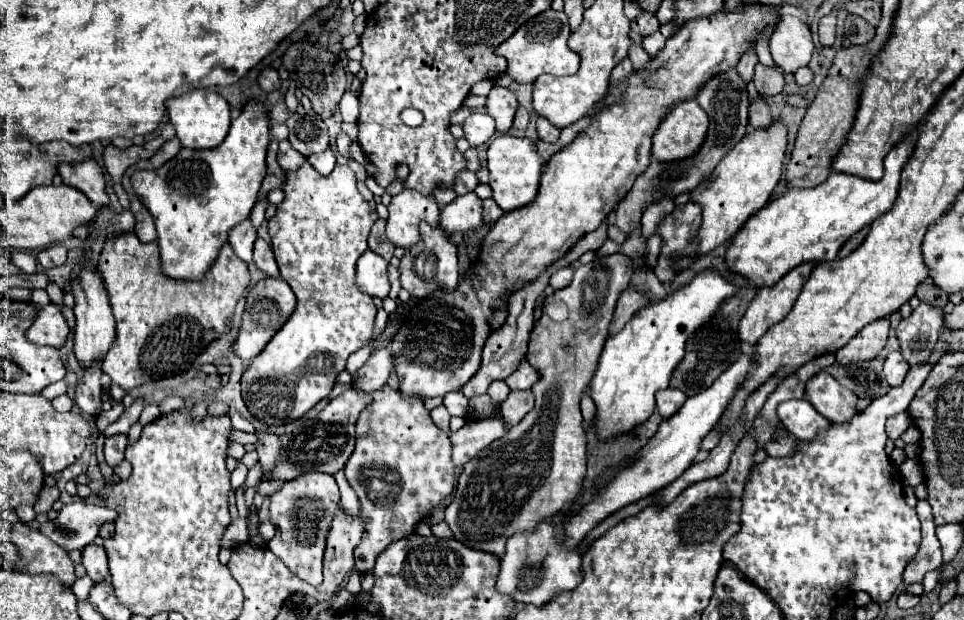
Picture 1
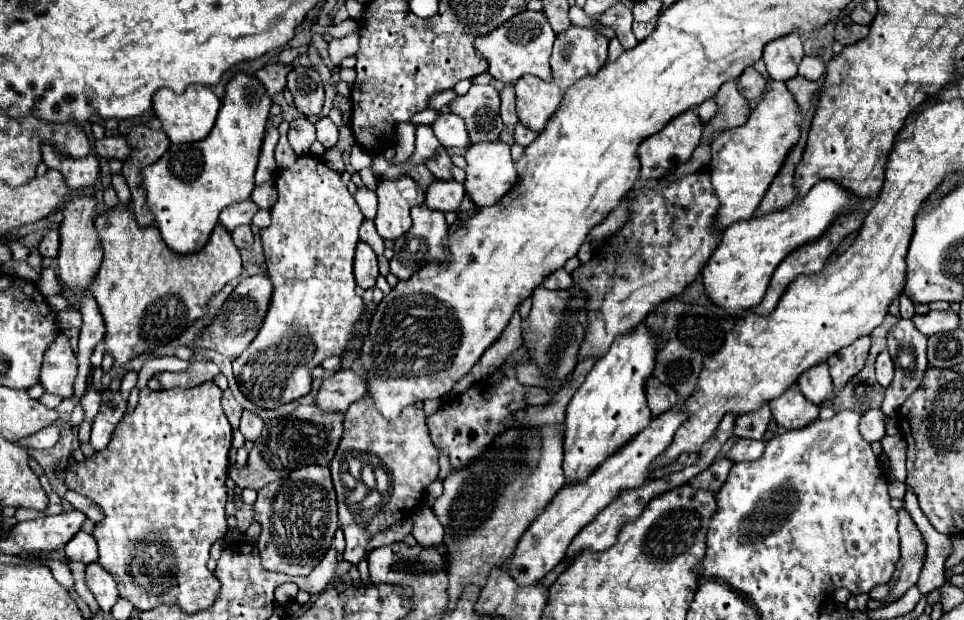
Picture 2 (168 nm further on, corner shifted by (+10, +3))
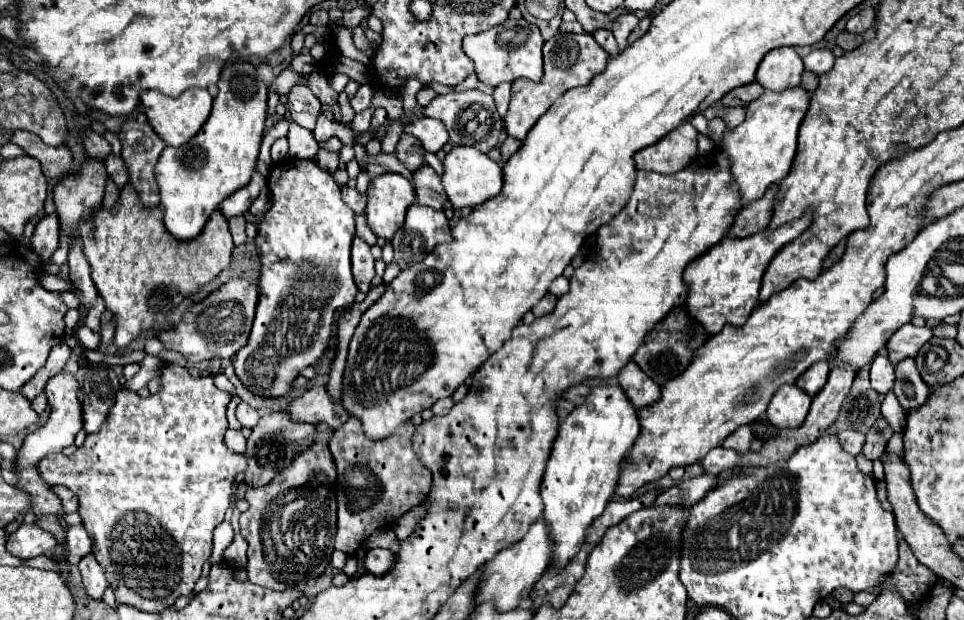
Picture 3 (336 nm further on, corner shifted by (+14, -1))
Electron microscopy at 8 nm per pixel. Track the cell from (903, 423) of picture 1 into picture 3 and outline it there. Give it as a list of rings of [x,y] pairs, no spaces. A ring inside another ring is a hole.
[[[854,429],[840,431],[838,437],[840,437],[840,443],[842,443],[844,451],[848,451],[848,453],[852,453],[852,455],[858,455],[858,453],[862,451],[862,447],[864,447],[864,439],[866,439],[864,433],[854,431]]]

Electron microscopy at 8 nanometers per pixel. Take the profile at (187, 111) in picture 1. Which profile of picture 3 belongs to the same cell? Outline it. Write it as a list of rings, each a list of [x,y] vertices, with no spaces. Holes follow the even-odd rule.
[[[198,87],[184,91],[178,99],[162,95],[160,91],[144,91],[140,95],[140,103],[142,103],[144,113],[148,117],[148,123],[170,147],[180,147],[180,145],[188,143],[198,133],[198,129],[202,129],[202,125],[210,117],[212,101],[214,101],[212,95],[206,89],[198,89]]]

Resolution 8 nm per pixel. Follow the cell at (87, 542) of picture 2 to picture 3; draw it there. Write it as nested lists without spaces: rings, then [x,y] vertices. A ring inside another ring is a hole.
[[[82,525],[70,527],[66,531],[66,551],[74,559],[82,559],[92,551],[92,541],[90,541],[90,537]]]

